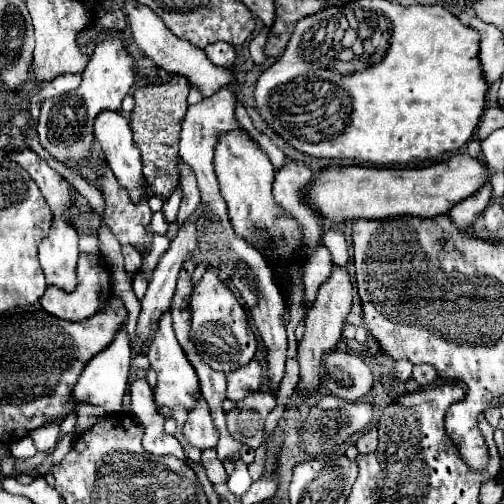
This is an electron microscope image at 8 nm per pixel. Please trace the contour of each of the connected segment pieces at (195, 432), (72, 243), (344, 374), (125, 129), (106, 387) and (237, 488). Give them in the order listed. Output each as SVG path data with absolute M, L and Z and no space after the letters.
M200 400L196 404L196 408L192 412L188 412L182 434L188 440L188 444L198 448L198 450L214 448L218 444L218 430L212 424L210 410L208 410L208 404L204 400Z
M52 220L48 236L40 242L38 256L48 284L66 292L76 288L78 234L66 220Z
M330 350L324 358L324 366L326 366L326 372L330 374L328 378L324 378L324 386L334 394L334 396L340 396L340 398L348 398L348 400L358 400L362 398L374 384L374 376L370 372L370 368L366 366L366 362L360 358L360 356L354 356L354 354L348 354L344 350Z
M100 112L94 122L94 136L100 142L104 156L122 186L128 188L130 198L138 202L142 176L142 156L132 142L130 122L122 112Z
M124 326L116 332L114 340L110 342L108 348L104 348L100 354L96 354L88 366L84 368L80 380L74 386L74 398L76 402L90 402L96 406L102 406L108 414L116 414L122 410L122 398L126 394L126 386L128 386L128 376L130 376L130 360L132 360L132 348L130 348L130 340L128 334L124 330Z
M236 460L236 470L234 470L234 474L228 478L228 488L230 488L230 492L236 494L236 496L244 496L250 486L252 486L252 478L248 476L246 464L244 464L242 460Z

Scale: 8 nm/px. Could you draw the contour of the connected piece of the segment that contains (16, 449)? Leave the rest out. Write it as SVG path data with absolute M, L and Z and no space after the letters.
M28 436L28 438L22 438L20 442L12 444L10 452L14 458L31 458L37 453L37 449L34 446L34 440Z

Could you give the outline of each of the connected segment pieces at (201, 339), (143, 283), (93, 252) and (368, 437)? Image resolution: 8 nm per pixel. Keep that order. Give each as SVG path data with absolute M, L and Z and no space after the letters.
M212 268L206 270L202 280L194 286L190 298L190 338L200 354L200 358L220 372L232 372L254 358L258 340L248 324L246 310L236 300L234 292L214 274Z
M138 270L138 272L134 274L134 292L136 292L136 298L138 298L138 300L144 298L144 294L146 294L146 286L148 286L148 278L144 276L142 270Z
M80 236L80 254L86 256L100 256L100 248L98 248L98 236Z
M370 430L364 436L360 436L358 442L356 442L356 448L358 448L360 454L374 452L378 448L378 434L376 434L376 430Z

